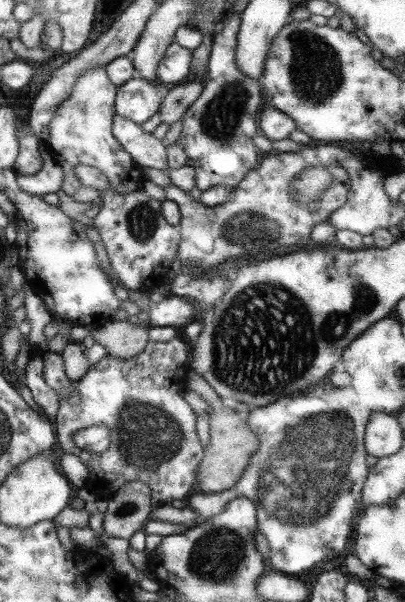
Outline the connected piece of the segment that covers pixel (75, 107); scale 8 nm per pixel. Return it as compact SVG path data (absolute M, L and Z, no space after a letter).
M93 66L91 70L85 70L79 78L75 78L69 96L55 108L45 144L55 162L63 169L63 182L59 189L65 194L72 195L80 186L73 173L73 168L79 165L99 170L117 194L129 194L142 188L145 180L142 171L133 164L131 155L123 150L111 134L116 92L116 86L107 78L105 66Z

